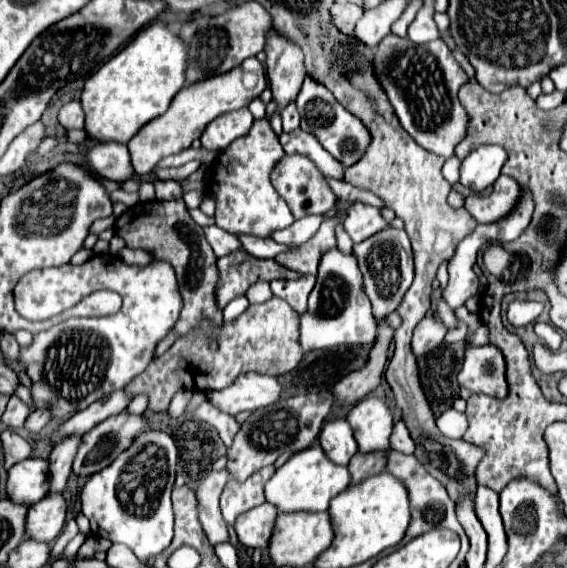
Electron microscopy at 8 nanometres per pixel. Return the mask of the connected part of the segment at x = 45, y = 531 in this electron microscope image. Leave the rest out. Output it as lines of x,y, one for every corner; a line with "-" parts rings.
48,494
38,504
28,508
26,514
26,536
52,544
54,538
62,532
66,522
66,500
62,494

